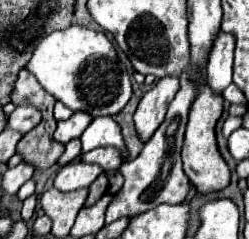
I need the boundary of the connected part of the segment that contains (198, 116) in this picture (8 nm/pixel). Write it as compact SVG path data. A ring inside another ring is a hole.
M201 79L201 91L197 91L197 99L193 99L189 109L189 123L185 131L185 143L183 143L183 169L199 195L221 191L231 181L231 171L217 149L217 137L215 137L215 125L221 113L223 113L223 97L213 95L205 79Z

